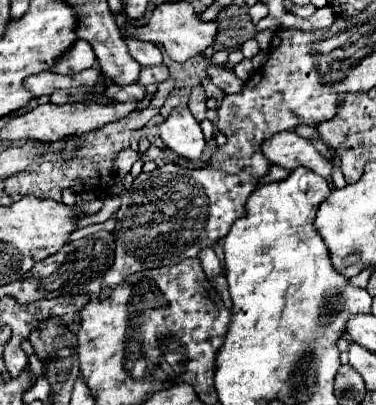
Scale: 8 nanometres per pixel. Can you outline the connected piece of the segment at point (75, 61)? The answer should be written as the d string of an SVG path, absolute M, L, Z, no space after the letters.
M76 41L76 45L66 53L66 57L62 57L52 71L60 73L60 75L74 75L80 73L84 69L90 69L96 63L96 55L92 51L92 47L86 41Z

